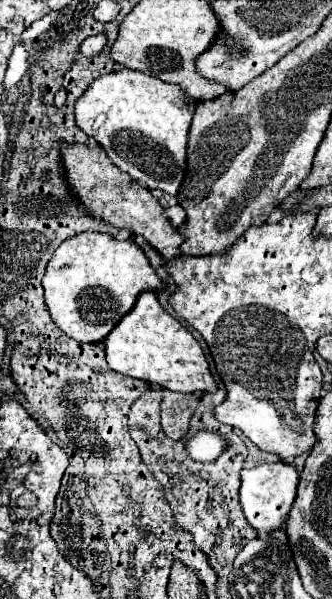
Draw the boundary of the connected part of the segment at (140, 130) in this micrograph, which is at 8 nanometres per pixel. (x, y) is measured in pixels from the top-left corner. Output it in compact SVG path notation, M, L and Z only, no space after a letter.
M118 68L106 76L100 76L90 84L90 88L76 102L76 124L94 138L108 154L108 158L126 174L130 174L142 186L158 188L170 196L176 196L180 182L186 174L186 144L188 130L192 124L192 114L196 110L196 100L188 98L180 86L162 82L160 78L148 76L138 70Z

